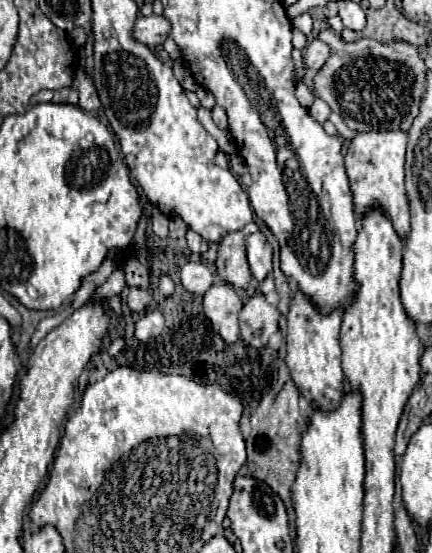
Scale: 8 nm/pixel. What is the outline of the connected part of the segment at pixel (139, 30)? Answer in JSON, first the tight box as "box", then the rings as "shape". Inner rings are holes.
{"box":[133,16,169,50],"shape":[[[137,16],[135,26],[133,26],[133,40],[149,46],[151,50],[159,44],[163,44],[163,40],[169,34],[169,20],[165,20],[163,16]]]}

